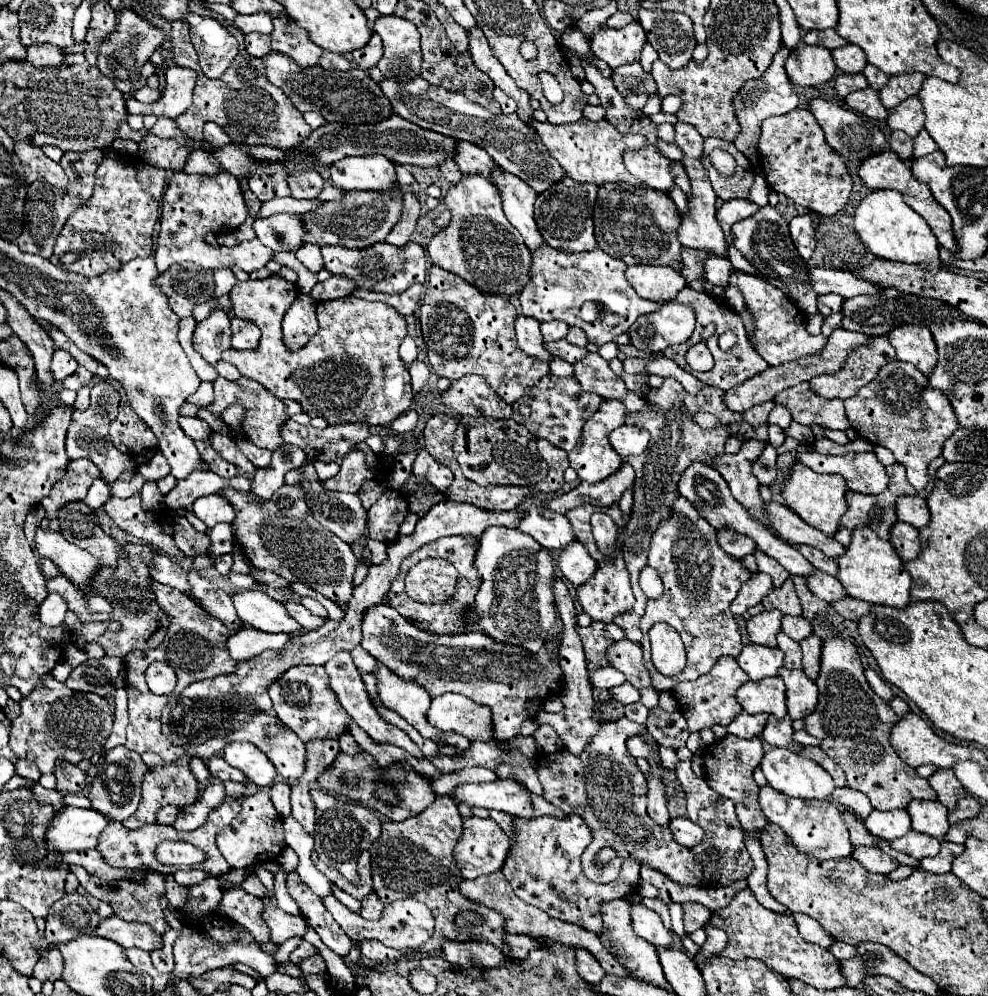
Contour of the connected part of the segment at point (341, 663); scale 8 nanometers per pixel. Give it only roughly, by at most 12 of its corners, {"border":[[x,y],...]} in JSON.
{"border":[[348,651],[326,661],[344,709],[372,739],[422,751],[370,703]]}

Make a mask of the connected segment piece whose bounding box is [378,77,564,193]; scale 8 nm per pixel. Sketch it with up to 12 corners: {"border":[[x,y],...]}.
{"border":[[384,79],[394,113],[486,149],[538,193],[564,177],[518,113]]}

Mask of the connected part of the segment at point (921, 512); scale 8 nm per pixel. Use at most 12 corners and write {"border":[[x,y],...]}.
{"border":[[900,497],[898,519],[918,529],[930,523],[926,499]]}

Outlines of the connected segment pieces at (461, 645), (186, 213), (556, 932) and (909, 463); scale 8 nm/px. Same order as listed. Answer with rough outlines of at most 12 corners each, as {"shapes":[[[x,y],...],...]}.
{"shapes":[[[392,605],[362,617],[362,649],[430,697],[488,705],[496,739],[528,701],[562,691],[558,641],[540,653],[482,631],[418,631]],[[174,173],[162,199],[156,269],[262,269],[258,239],[212,247],[248,217],[240,183]],[[502,871],[462,881],[466,897],[496,909],[508,933],[590,951],[606,973],[632,977],[600,935],[520,901]],[[892,361],[844,403],[862,439],[910,485],[958,429],[944,393]]]}

